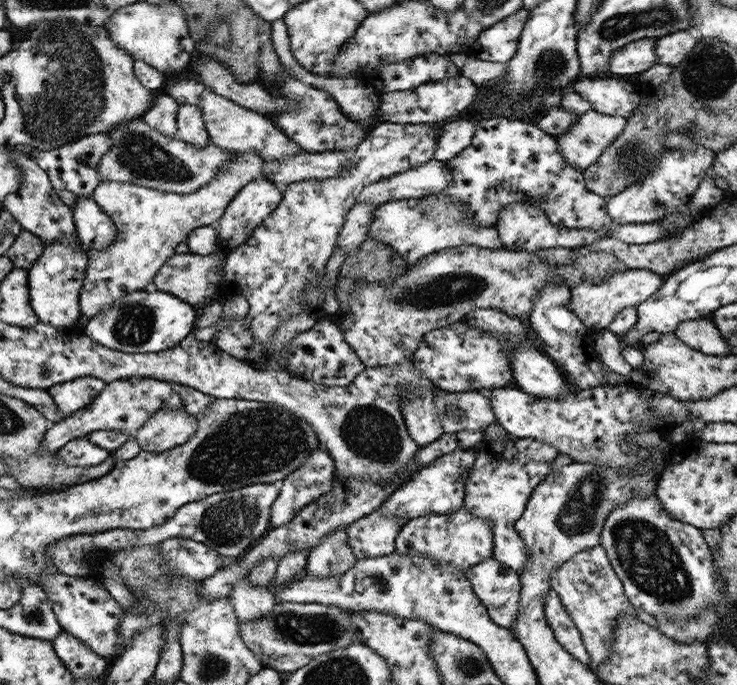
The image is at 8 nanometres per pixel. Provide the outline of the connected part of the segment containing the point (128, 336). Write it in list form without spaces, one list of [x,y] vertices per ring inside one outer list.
[[[155,289],[138,290],[117,300],[105,312],[93,316],[84,327],[98,344],[126,353],[170,351],[178,347],[194,328],[196,312],[190,303],[173,293]]]

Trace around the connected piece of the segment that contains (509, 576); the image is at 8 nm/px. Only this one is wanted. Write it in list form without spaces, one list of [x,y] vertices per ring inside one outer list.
[[[490,558],[468,569],[466,579],[494,624],[507,629],[516,624],[522,590],[518,572]]]

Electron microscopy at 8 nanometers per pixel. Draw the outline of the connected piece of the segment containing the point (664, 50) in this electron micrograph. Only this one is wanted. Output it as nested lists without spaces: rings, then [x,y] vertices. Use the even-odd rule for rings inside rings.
[[[678,31],[657,39],[655,64],[676,67],[690,55],[698,37],[691,31]]]

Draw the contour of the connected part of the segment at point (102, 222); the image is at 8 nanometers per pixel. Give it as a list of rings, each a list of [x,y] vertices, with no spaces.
[[[92,196],[80,197],[74,206],[77,235],[86,250],[108,248],[116,238],[117,228],[113,220],[100,209]]]

